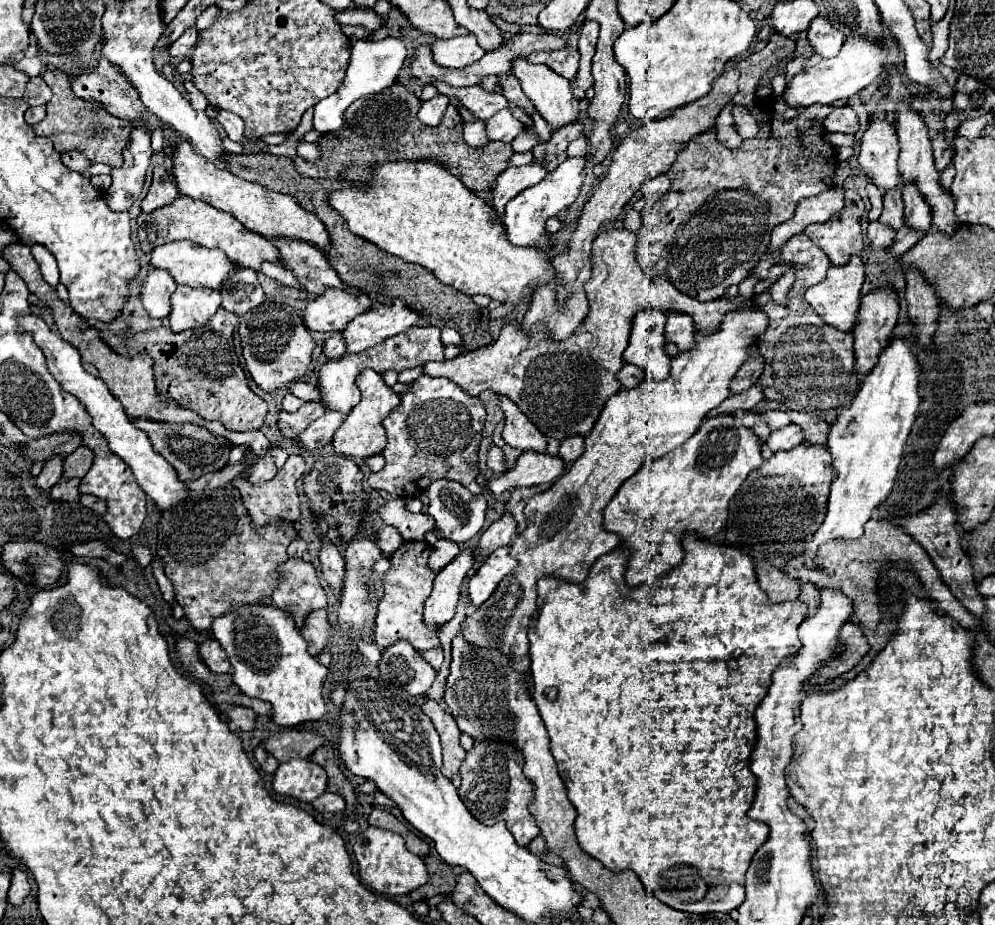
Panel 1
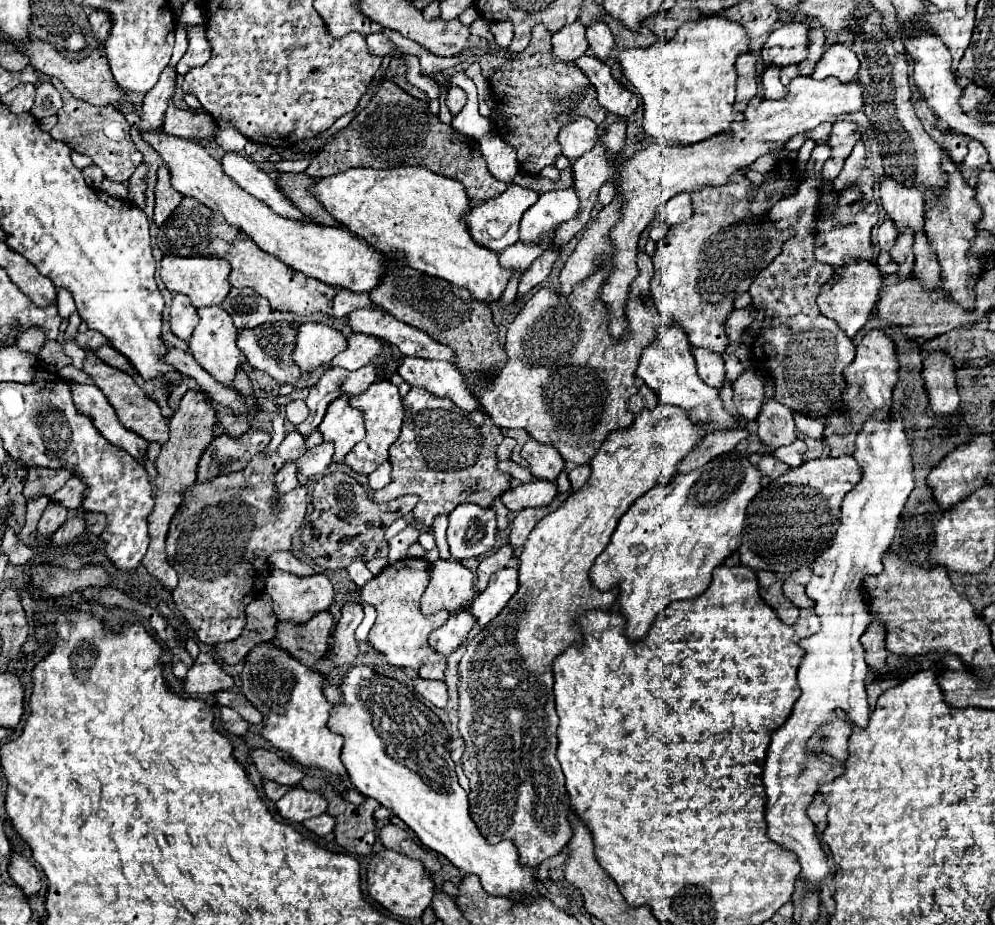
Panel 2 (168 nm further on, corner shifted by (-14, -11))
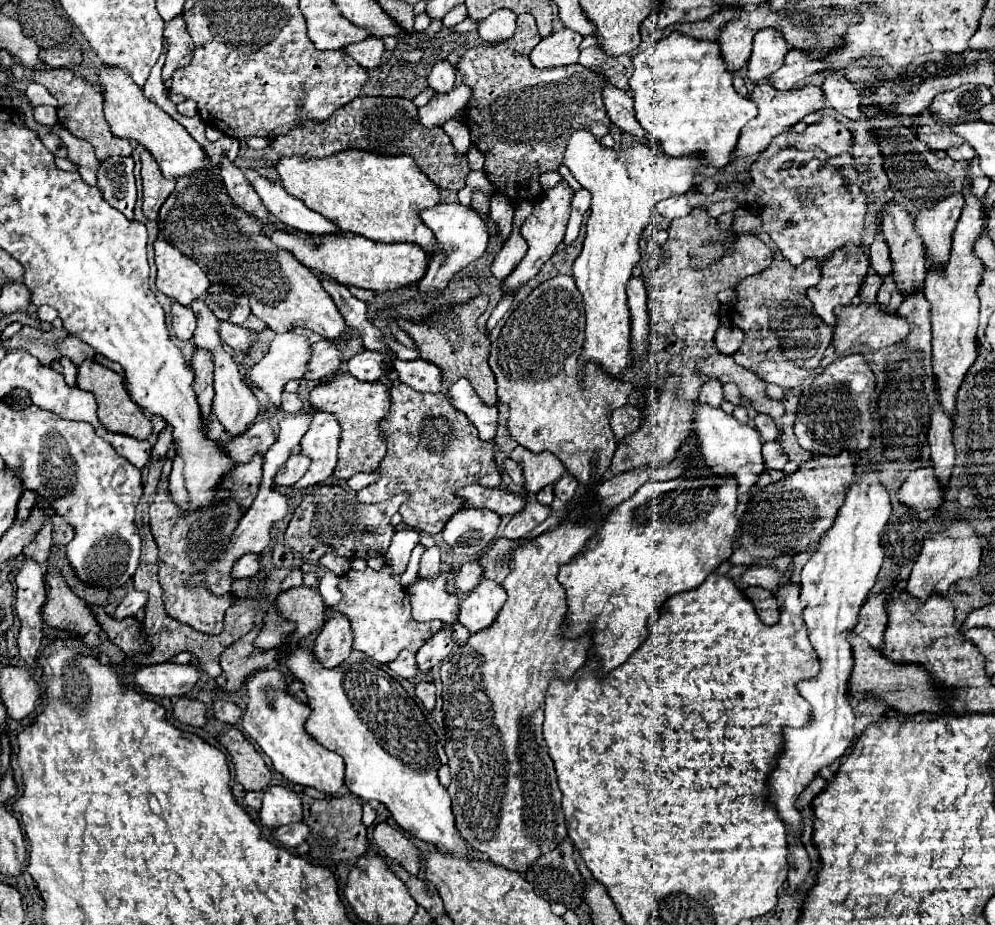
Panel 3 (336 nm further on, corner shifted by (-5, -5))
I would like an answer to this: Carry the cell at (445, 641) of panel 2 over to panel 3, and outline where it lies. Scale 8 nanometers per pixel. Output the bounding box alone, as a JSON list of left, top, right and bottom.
[416,629,454,671]

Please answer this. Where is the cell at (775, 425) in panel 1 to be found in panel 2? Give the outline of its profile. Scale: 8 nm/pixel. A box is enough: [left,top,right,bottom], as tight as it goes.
[757,399,797,451]

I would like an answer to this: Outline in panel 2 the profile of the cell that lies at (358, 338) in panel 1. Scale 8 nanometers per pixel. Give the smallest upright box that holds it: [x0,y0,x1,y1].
[329,333,383,371]

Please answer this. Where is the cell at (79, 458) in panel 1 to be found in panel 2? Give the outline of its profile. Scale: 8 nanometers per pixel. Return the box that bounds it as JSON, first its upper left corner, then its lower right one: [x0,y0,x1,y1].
[49,477,85,511]

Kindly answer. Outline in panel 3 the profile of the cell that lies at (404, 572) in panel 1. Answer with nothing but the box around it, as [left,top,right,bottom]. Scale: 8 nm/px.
[330,565,442,663]

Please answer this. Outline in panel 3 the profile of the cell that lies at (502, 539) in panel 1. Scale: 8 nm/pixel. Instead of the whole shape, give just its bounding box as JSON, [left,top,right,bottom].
[456,561,484,593]

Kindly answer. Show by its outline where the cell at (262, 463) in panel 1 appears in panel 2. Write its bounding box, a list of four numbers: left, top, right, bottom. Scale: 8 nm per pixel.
[167,431,307,645]

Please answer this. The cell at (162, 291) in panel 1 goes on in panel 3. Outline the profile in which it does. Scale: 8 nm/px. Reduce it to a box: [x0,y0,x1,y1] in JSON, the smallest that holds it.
[172,303,196,339]

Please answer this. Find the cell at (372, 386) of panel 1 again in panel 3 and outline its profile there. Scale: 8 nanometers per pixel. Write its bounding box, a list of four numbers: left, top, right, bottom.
[310,373,390,479]

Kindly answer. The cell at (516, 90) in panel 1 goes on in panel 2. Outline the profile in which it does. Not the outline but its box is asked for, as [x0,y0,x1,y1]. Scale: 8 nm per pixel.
[489,24,607,175]

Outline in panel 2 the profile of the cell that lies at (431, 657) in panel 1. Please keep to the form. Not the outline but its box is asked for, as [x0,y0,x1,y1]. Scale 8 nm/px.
[417,655,445,679]

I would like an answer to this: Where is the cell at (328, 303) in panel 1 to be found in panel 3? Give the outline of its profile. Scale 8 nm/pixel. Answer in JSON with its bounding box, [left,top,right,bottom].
[250,329,310,405]

